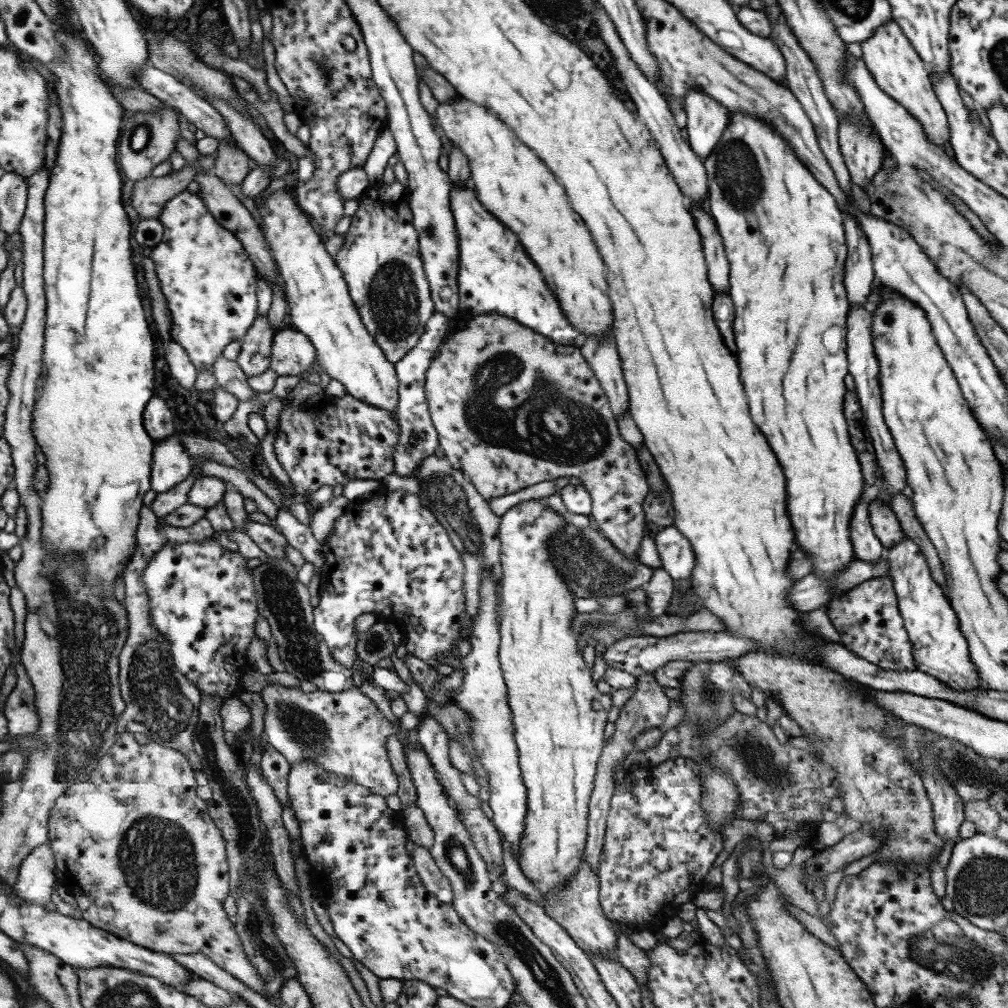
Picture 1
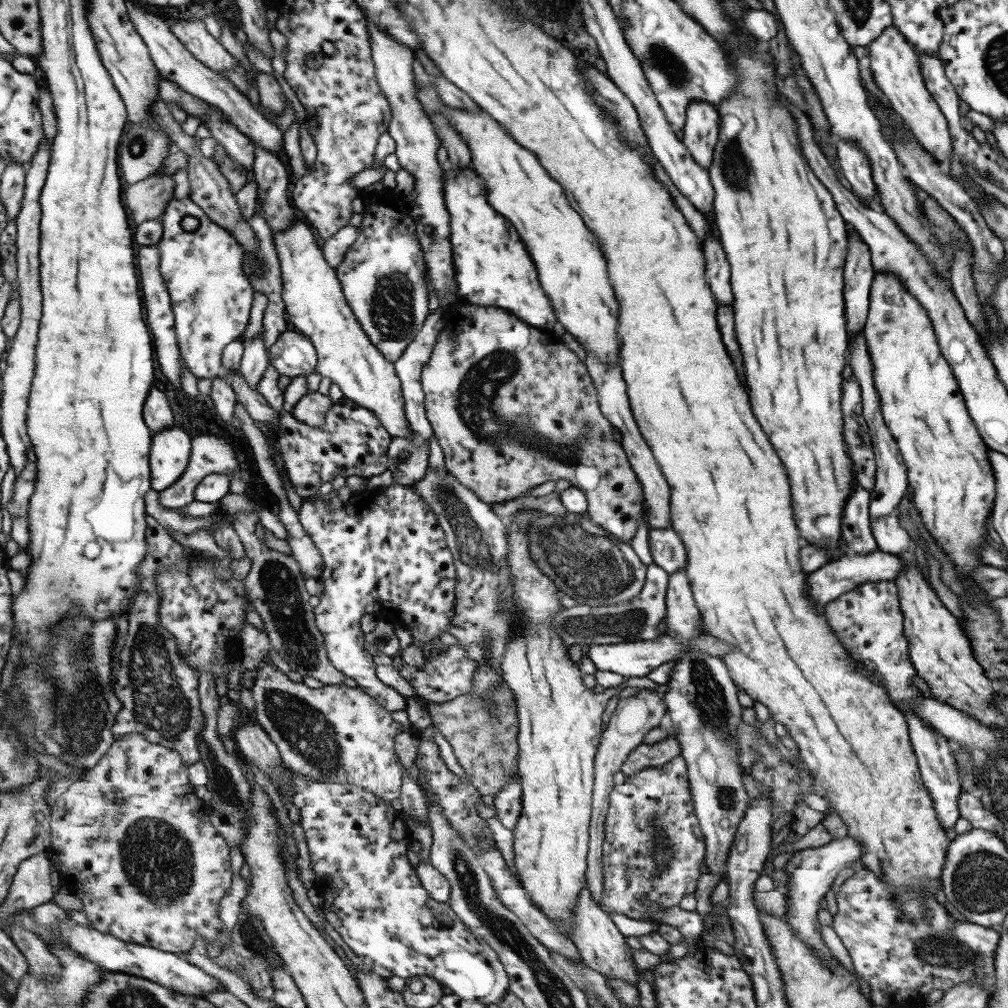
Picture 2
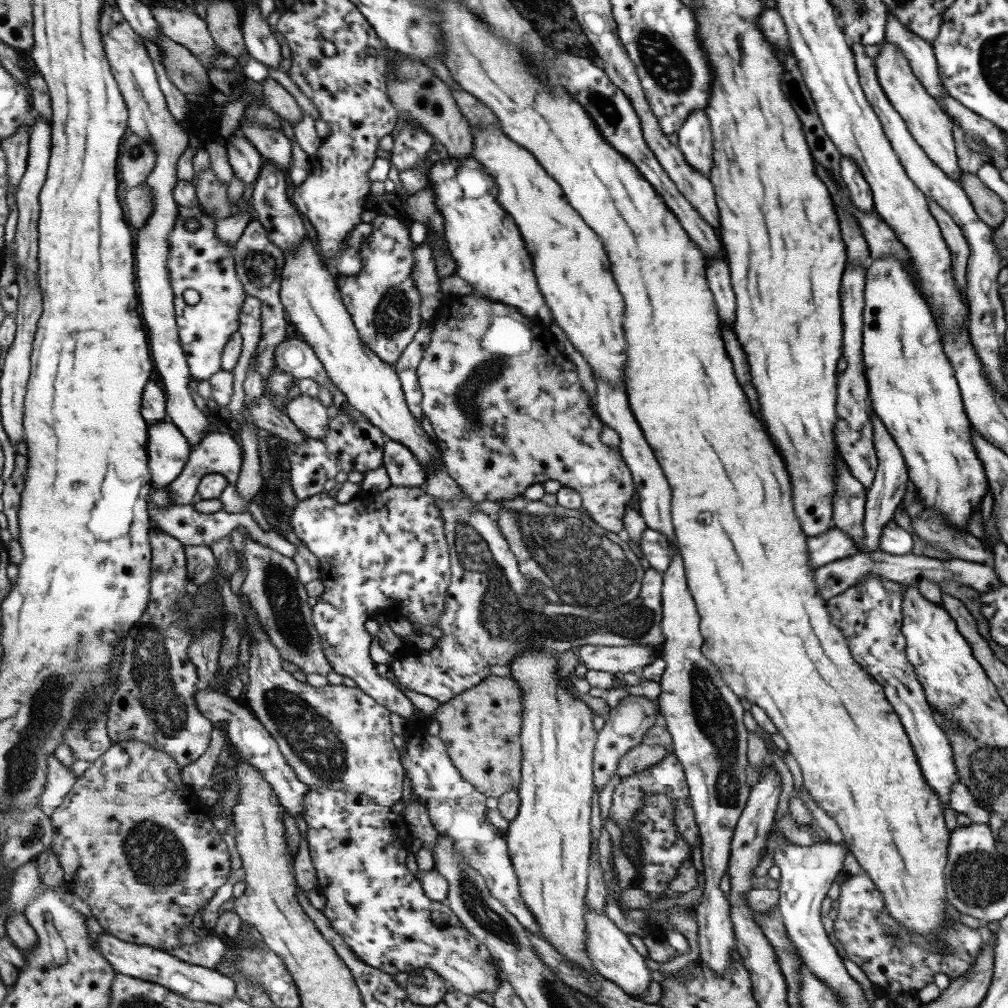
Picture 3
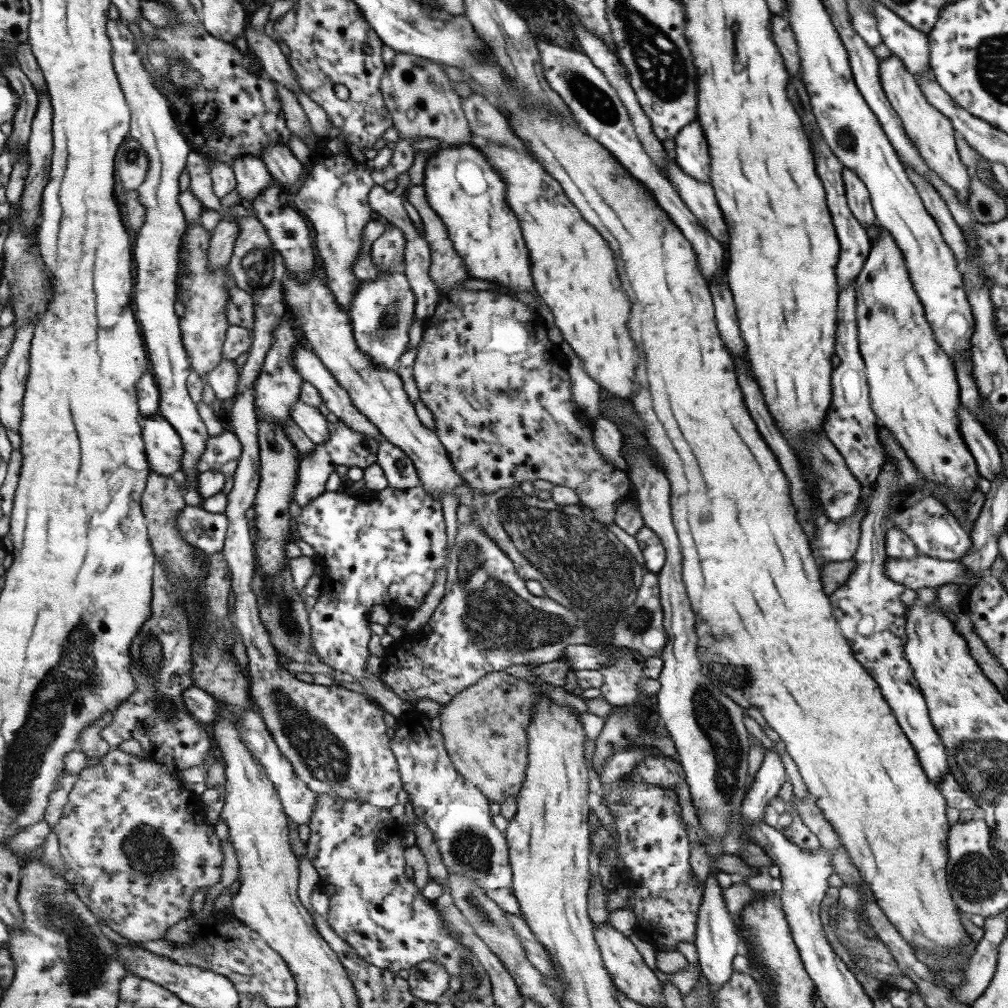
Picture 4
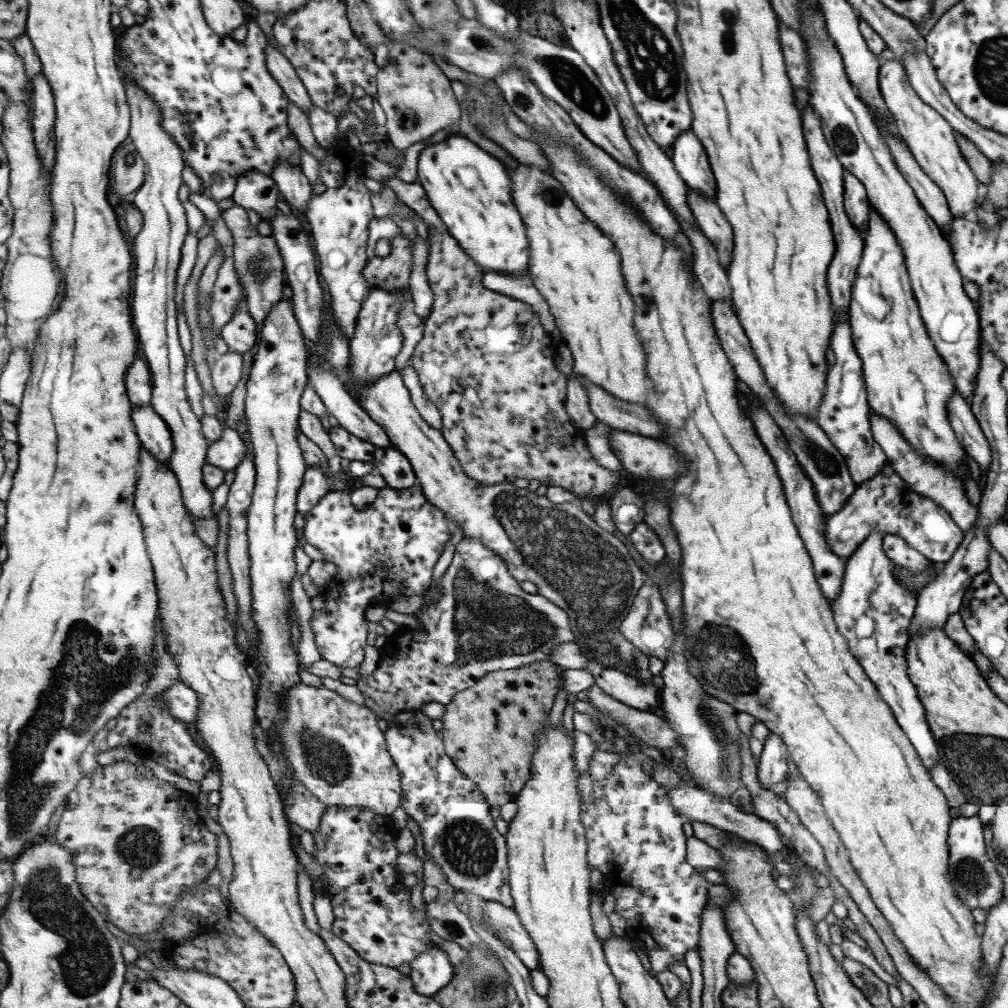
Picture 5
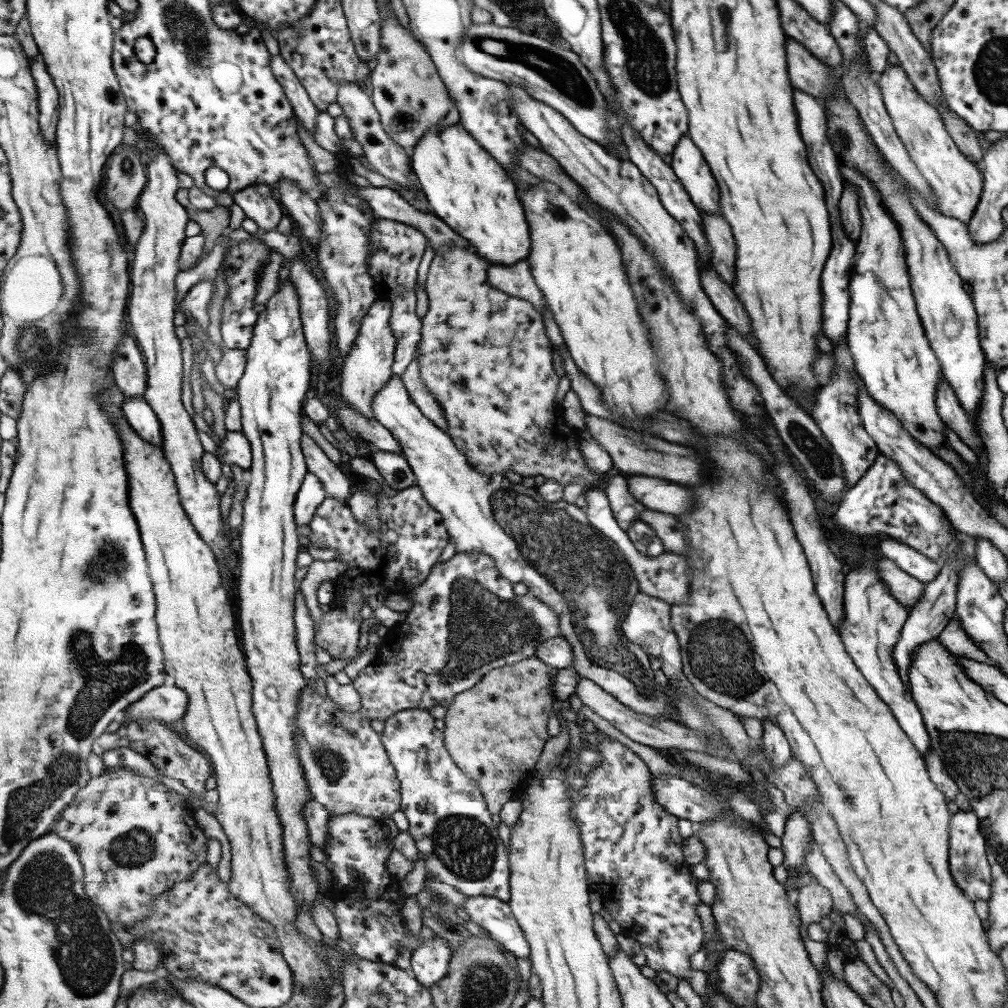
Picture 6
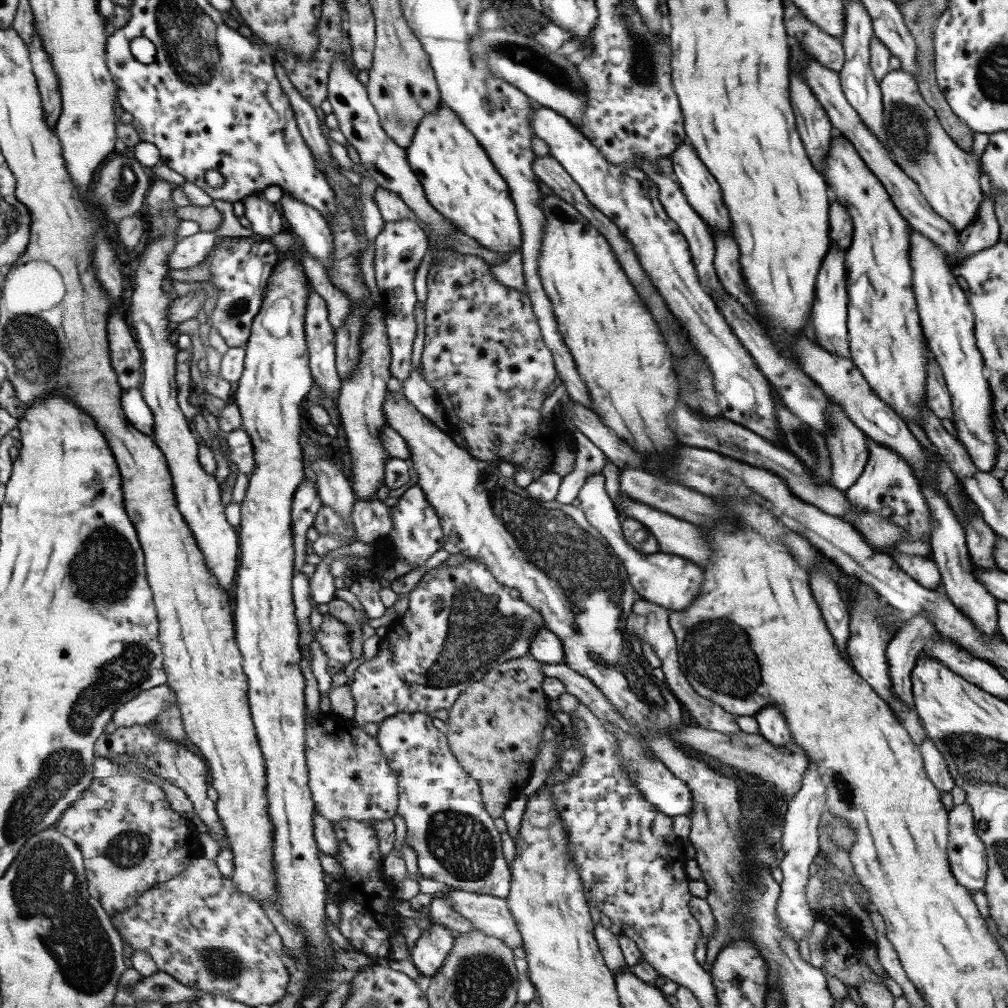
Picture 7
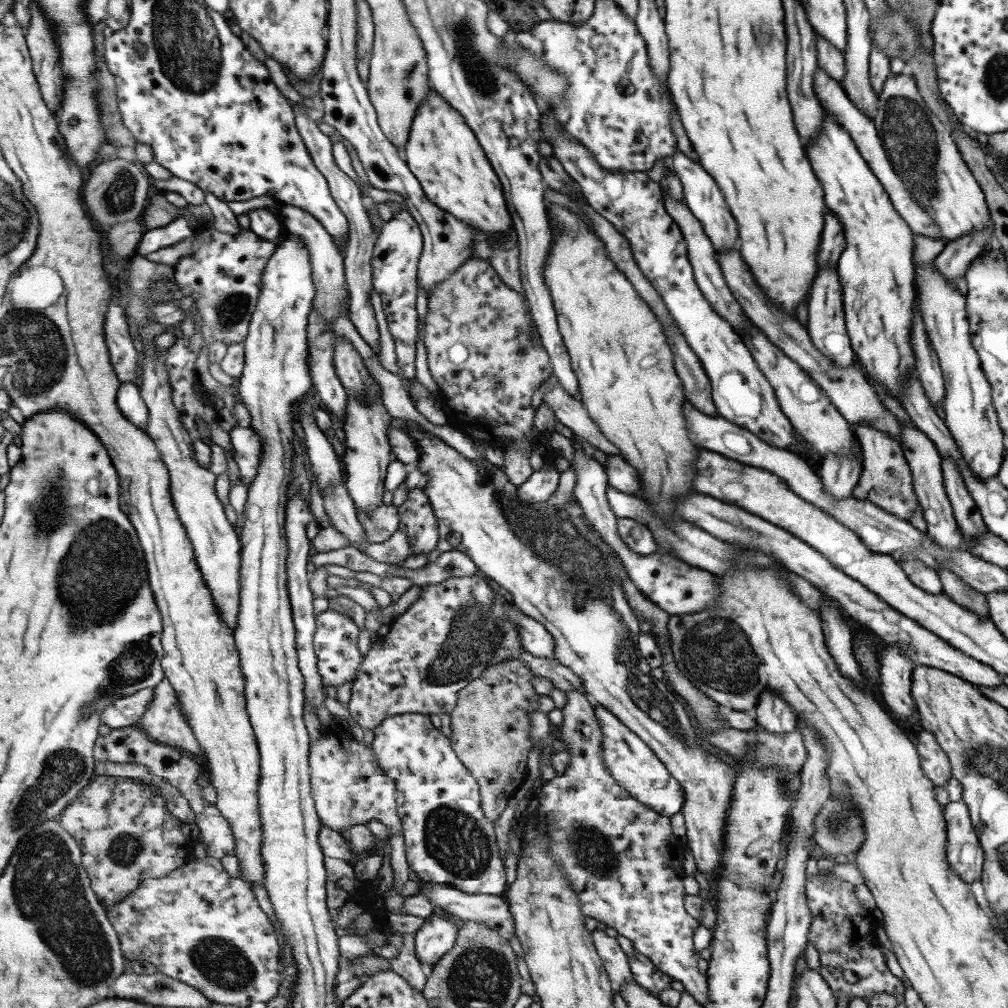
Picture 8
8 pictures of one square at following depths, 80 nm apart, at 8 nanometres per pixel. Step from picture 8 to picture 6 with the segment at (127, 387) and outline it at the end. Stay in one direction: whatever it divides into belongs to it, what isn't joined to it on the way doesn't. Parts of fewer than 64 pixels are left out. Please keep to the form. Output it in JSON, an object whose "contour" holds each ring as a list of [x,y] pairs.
{"contour":[[[126,397],[122,405],[127,422],[134,428],[135,432],[145,438],[147,442],[155,444],[163,450],[165,439],[163,439],[163,425],[159,421],[158,414],[154,408],[145,400],[145,397]]]}

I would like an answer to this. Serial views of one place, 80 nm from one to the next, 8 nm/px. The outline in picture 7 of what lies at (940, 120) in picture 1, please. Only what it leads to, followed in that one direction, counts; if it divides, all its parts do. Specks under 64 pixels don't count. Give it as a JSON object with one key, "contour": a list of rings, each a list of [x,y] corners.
{"contour":[[[889,70],[878,83],[884,110],[890,159],[918,186],[927,204],[955,230],[975,221],[982,201],[978,168],[988,134],[972,134],[971,152],[961,150],[939,124],[935,111],[922,99],[911,74]]]}

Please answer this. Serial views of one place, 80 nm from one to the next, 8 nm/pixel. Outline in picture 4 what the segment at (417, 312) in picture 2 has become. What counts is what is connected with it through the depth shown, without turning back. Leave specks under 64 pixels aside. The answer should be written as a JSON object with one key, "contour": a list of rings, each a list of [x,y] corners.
{"contour":[[[383,220],[385,230],[371,245],[371,262],[378,266],[378,275],[373,280],[358,280],[354,297],[348,306],[348,316],[355,346],[380,368],[394,370],[408,343],[407,329],[415,319],[415,297],[404,275],[405,239],[401,230]]]}

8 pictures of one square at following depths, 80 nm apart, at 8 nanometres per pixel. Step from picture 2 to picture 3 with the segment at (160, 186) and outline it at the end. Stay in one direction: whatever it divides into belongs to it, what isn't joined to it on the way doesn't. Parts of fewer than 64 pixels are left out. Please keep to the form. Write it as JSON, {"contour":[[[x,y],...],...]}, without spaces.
{"contour":[[[145,182],[128,189],[124,195],[124,204],[127,205],[131,227],[137,231],[143,229],[154,211],[152,188]]]}

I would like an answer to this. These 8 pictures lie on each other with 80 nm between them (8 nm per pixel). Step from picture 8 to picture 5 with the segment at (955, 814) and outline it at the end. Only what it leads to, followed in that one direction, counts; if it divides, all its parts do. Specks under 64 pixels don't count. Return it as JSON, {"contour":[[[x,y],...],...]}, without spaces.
{"contour":[[[958,815],[950,819],[948,835],[948,877],[955,890],[959,902],[967,906],[967,910],[991,910],[1000,902],[1002,882],[995,871],[995,867],[985,855],[985,838],[983,838],[983,824],[973,815],[965,818]]]}

